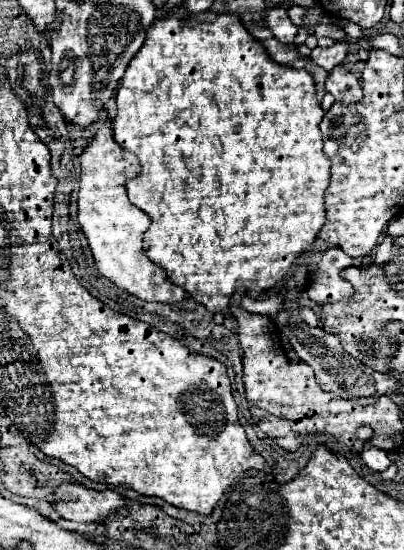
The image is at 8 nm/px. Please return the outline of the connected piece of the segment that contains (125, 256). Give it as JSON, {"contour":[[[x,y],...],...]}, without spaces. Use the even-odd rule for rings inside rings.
{"contour":[[[105,117],[105,123],[99,127],[95,137],[91,137],[79,159],[81,187],[77,201],[77,221],[89,241],[99,273],[111,279],[119,289],[137,295],[143,301],[179,303],[185,297],[185,291],[181,287],[175,287],[167,279],[167,273],[159,265],[151,263],[151,259],[147,259],[147,255],[143,253],[141,239],[147,227],[151,225],[151,219],[129,201],[125,191],[125,179],[139,173],[139,163],[135,155],[125,153],[115,143],[109,117]]]}

